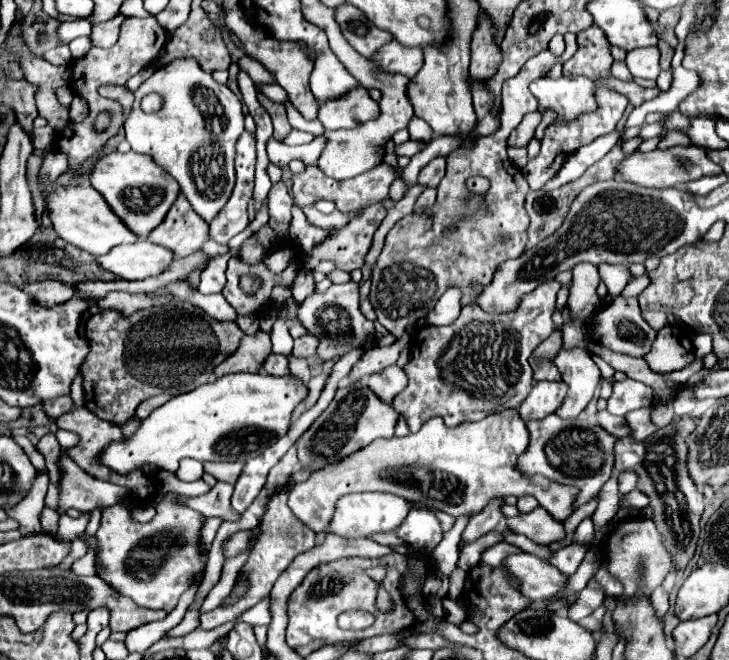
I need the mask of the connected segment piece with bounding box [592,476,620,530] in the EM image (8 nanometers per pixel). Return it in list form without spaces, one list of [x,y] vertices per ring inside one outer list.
[[[612,476],[612,480],[608,480],[604,484],[604,488],[600,490],[600,502],[598,502],[598,508],[596,512],[592,514],[592,522],[594,522],[594,528],[602,528],[606,526],[618,512],[620,508],[620,494],[618,494],[618,482],[616,482],[616,476]]]

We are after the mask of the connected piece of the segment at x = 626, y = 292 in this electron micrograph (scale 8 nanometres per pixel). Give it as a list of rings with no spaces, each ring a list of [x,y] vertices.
[[[644,276],[644,278],[636,278],[636,280],[632,280],[632,282],[628,282],[628,286],[622,290],[622,296],[630,296],[630,294],[640,294],[644,288],[648,286],[648,278]]]

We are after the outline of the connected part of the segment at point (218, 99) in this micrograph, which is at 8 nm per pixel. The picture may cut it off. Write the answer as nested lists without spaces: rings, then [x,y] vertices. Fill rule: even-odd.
[[[178,58],[170,64],[156,70],[136,92],[134,92],[134,110],[130,118],[124,122],[126,128],[126,140],[132,146],[134,152],[150,156],[162,170],[166,170],[178,184],[182,194],[188,198],[196,214],[210,224],[218,212],[224,208],[228,198],[234,190],[234,156],[236,156],[236,142],[244,132],[244,114],[242,114],[242,102],[240,98],[228,88],[218,84],[212,74],[206,74],[196,60],[192,58]],[[158,92],[164,96],[164,106],[158,112],[146,114],[140,108],[140,100],[150,94]]]

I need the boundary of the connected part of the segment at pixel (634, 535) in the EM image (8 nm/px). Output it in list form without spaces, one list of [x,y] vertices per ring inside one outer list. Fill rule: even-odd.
[[[634,518],[626,524],[620,524],[606,542],[606,556],[610,572],[624,584],[622,598],[632,598],[640,584],[646,584],[646,594],[650,594],[666,578],[672,566],[672,556],[664,548],[656,524],[648,518]],[[640,566],[644,566],[644,574],[640,574]]]

